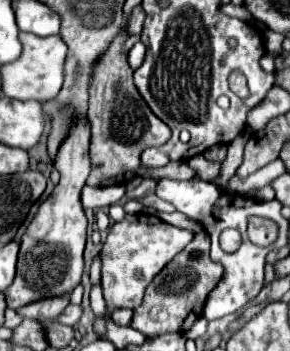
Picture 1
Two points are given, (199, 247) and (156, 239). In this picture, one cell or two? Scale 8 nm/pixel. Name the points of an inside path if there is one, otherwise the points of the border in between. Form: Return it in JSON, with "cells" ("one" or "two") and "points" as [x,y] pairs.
{"cells":"two","points":[[133,310],[141,306],[147,285],[152,283],[152,280],[167,266],[171,259],[174,259],[187,247],[193,240],[194,234]]}

